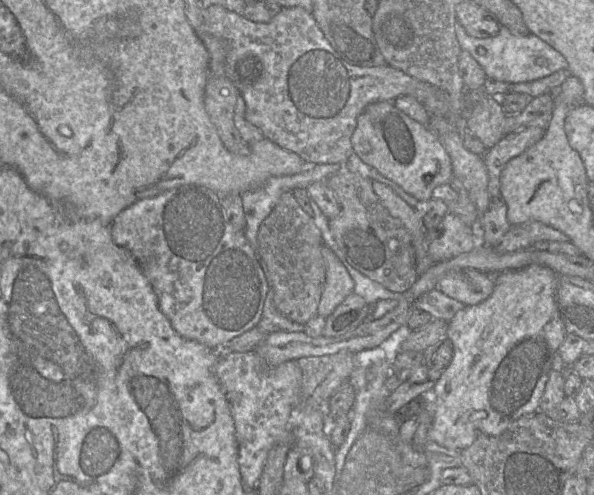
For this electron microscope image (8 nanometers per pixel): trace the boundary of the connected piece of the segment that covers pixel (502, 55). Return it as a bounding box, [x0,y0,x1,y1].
[455,20,568,84]

